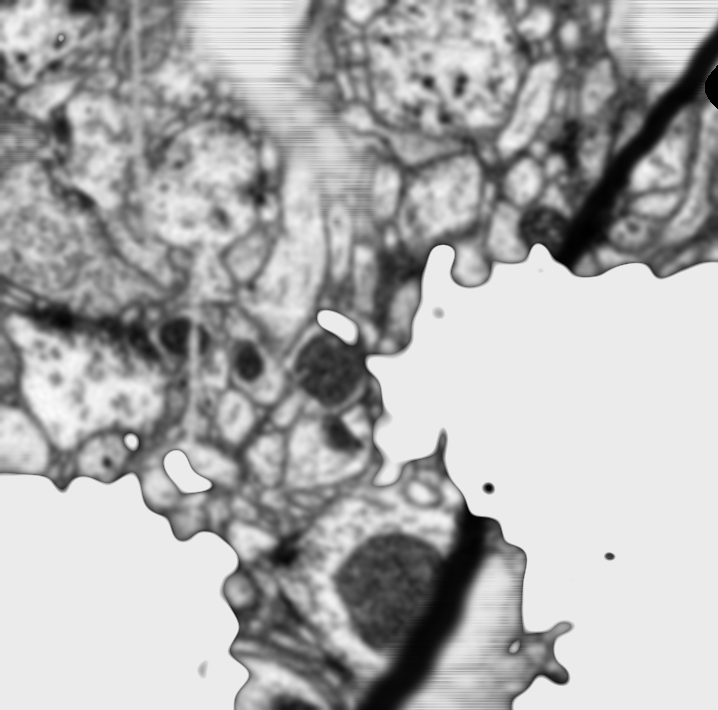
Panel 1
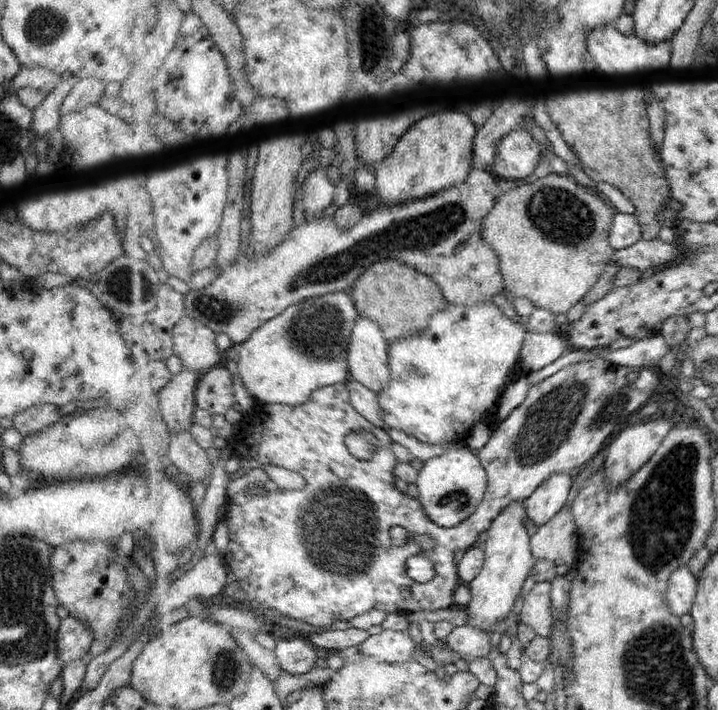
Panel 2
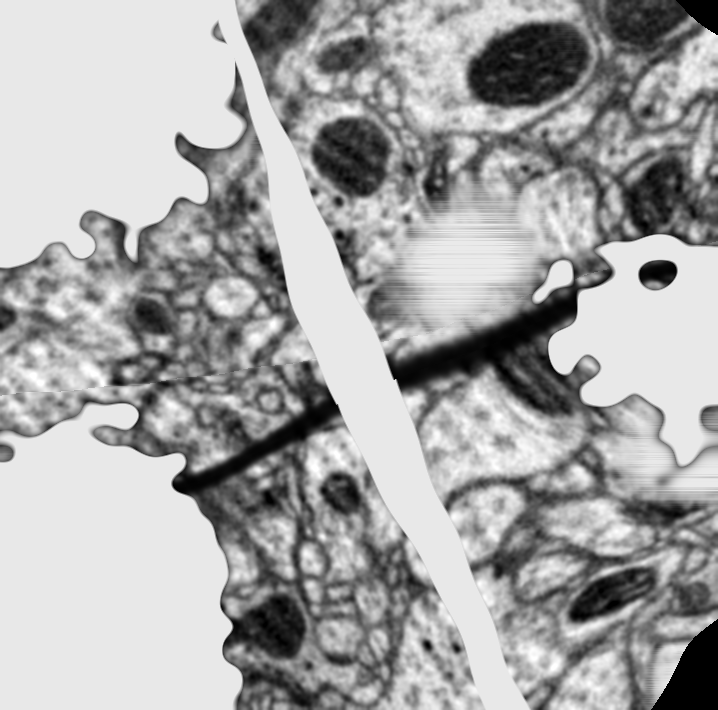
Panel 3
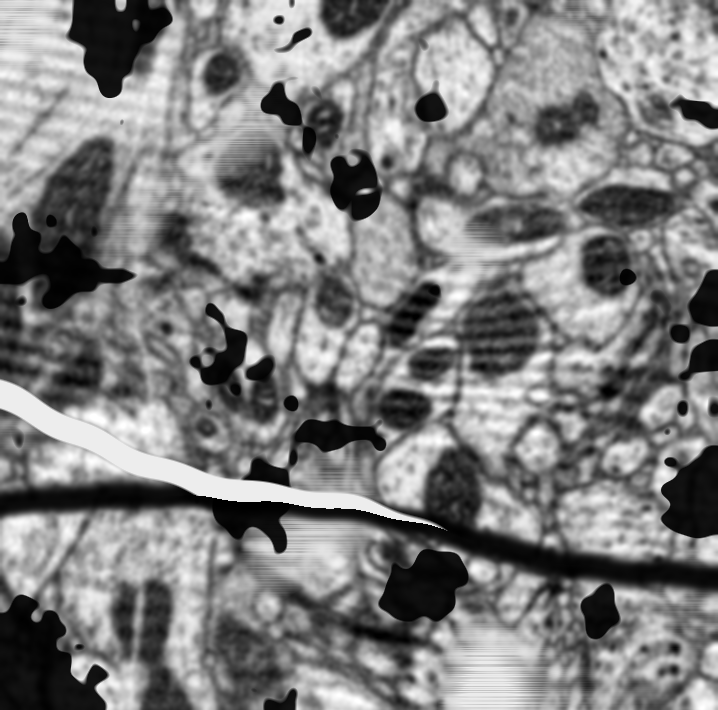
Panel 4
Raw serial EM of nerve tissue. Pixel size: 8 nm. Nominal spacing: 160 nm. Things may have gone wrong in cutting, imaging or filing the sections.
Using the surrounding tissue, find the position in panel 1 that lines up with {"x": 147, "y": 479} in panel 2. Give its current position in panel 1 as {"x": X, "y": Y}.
{"x": 185, "y": 527}

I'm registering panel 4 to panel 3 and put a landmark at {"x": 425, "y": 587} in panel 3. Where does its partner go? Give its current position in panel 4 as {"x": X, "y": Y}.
{"x": 556, "y": 492}

